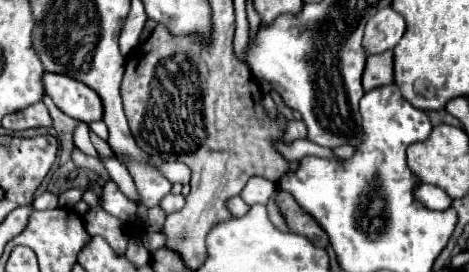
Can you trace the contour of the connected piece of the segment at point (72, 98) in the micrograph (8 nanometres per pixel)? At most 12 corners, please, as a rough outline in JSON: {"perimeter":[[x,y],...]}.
{"perimeter":[[44,72],[44,94],[66,116],[102,118],[102,102],[86,84]]}

